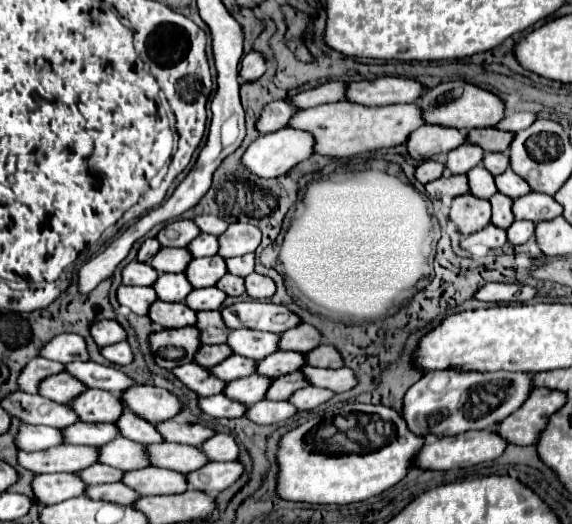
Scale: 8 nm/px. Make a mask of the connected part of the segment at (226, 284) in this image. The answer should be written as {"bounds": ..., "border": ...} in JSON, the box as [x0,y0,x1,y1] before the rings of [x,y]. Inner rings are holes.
{"bounds":[216,275,246,295],"border":[[[224,275],[218,283],[216,283],[218,289],[222,289],[226,295],[242,295],[246,291],[244,287],[244,279],[242,277],[236,277],[236,275]]]}

